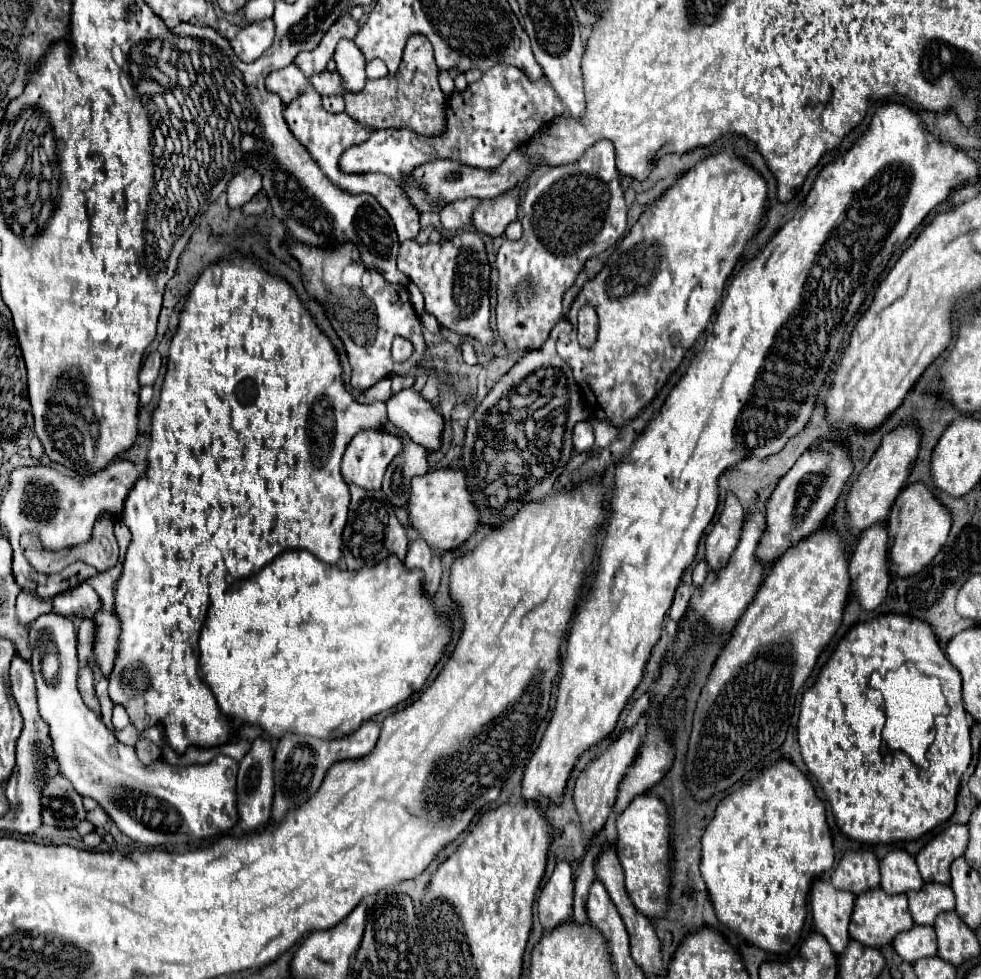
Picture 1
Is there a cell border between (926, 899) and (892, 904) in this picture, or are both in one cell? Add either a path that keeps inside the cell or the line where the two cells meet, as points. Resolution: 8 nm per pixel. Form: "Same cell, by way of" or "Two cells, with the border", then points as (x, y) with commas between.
Two cells, with the border (906, 894), (909, 903), (909, 910), (912, 914), (913, 920), (915, 921), (915, 924)

